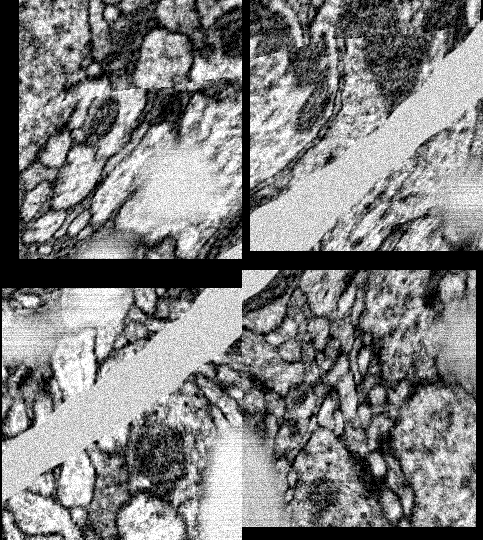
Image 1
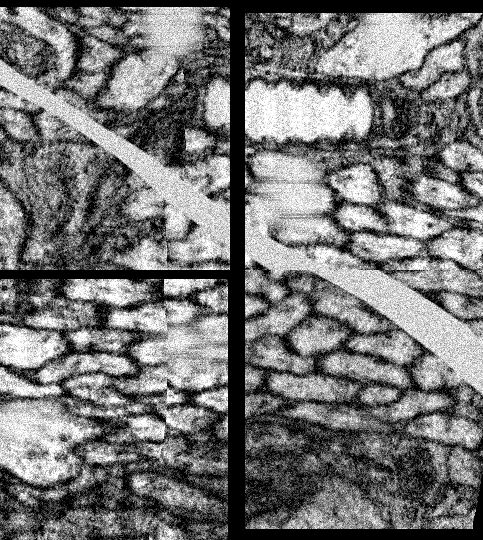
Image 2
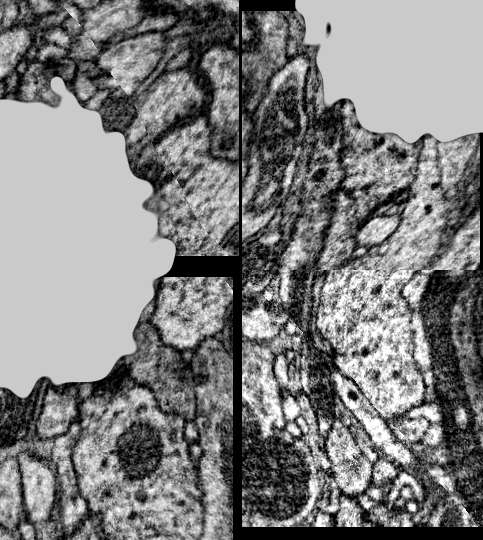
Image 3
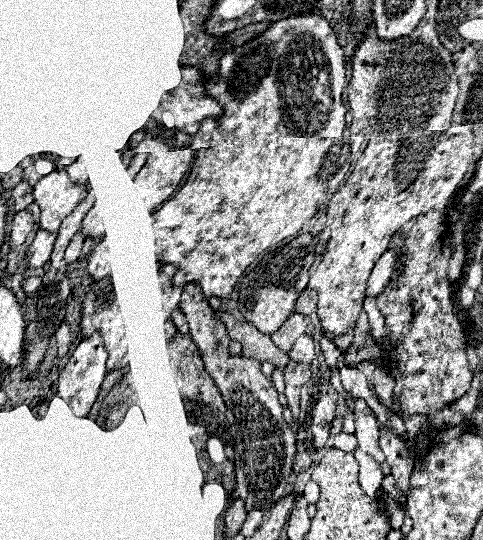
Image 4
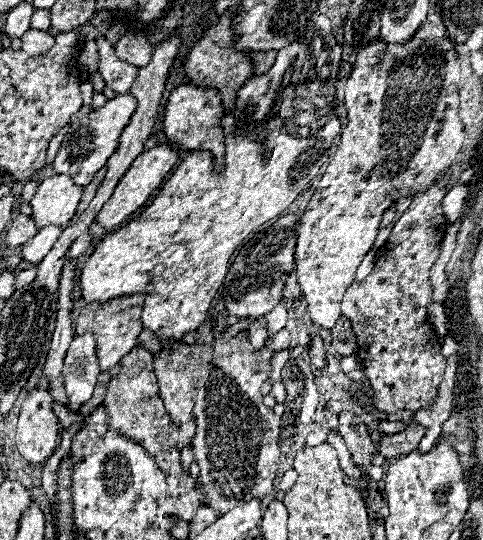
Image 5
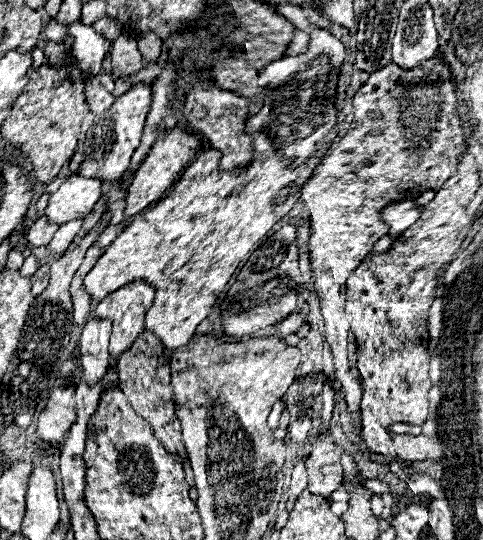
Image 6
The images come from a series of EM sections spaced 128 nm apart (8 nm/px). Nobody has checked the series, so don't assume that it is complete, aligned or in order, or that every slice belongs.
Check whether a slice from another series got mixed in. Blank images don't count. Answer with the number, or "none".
2

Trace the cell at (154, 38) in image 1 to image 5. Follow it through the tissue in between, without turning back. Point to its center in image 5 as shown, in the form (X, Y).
(194, 118)

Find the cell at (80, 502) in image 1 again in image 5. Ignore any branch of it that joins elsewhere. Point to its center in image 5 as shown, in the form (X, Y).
(37, 432)

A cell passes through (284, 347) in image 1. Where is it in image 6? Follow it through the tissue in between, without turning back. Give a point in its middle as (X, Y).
(240, 484)

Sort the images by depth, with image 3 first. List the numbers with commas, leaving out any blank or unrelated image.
3, 6, 5, 4, 1

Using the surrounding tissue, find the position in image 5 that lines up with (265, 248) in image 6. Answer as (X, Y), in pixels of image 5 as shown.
(269, 236)

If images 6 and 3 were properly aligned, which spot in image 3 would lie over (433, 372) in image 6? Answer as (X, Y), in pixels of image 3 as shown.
(419, 353)

